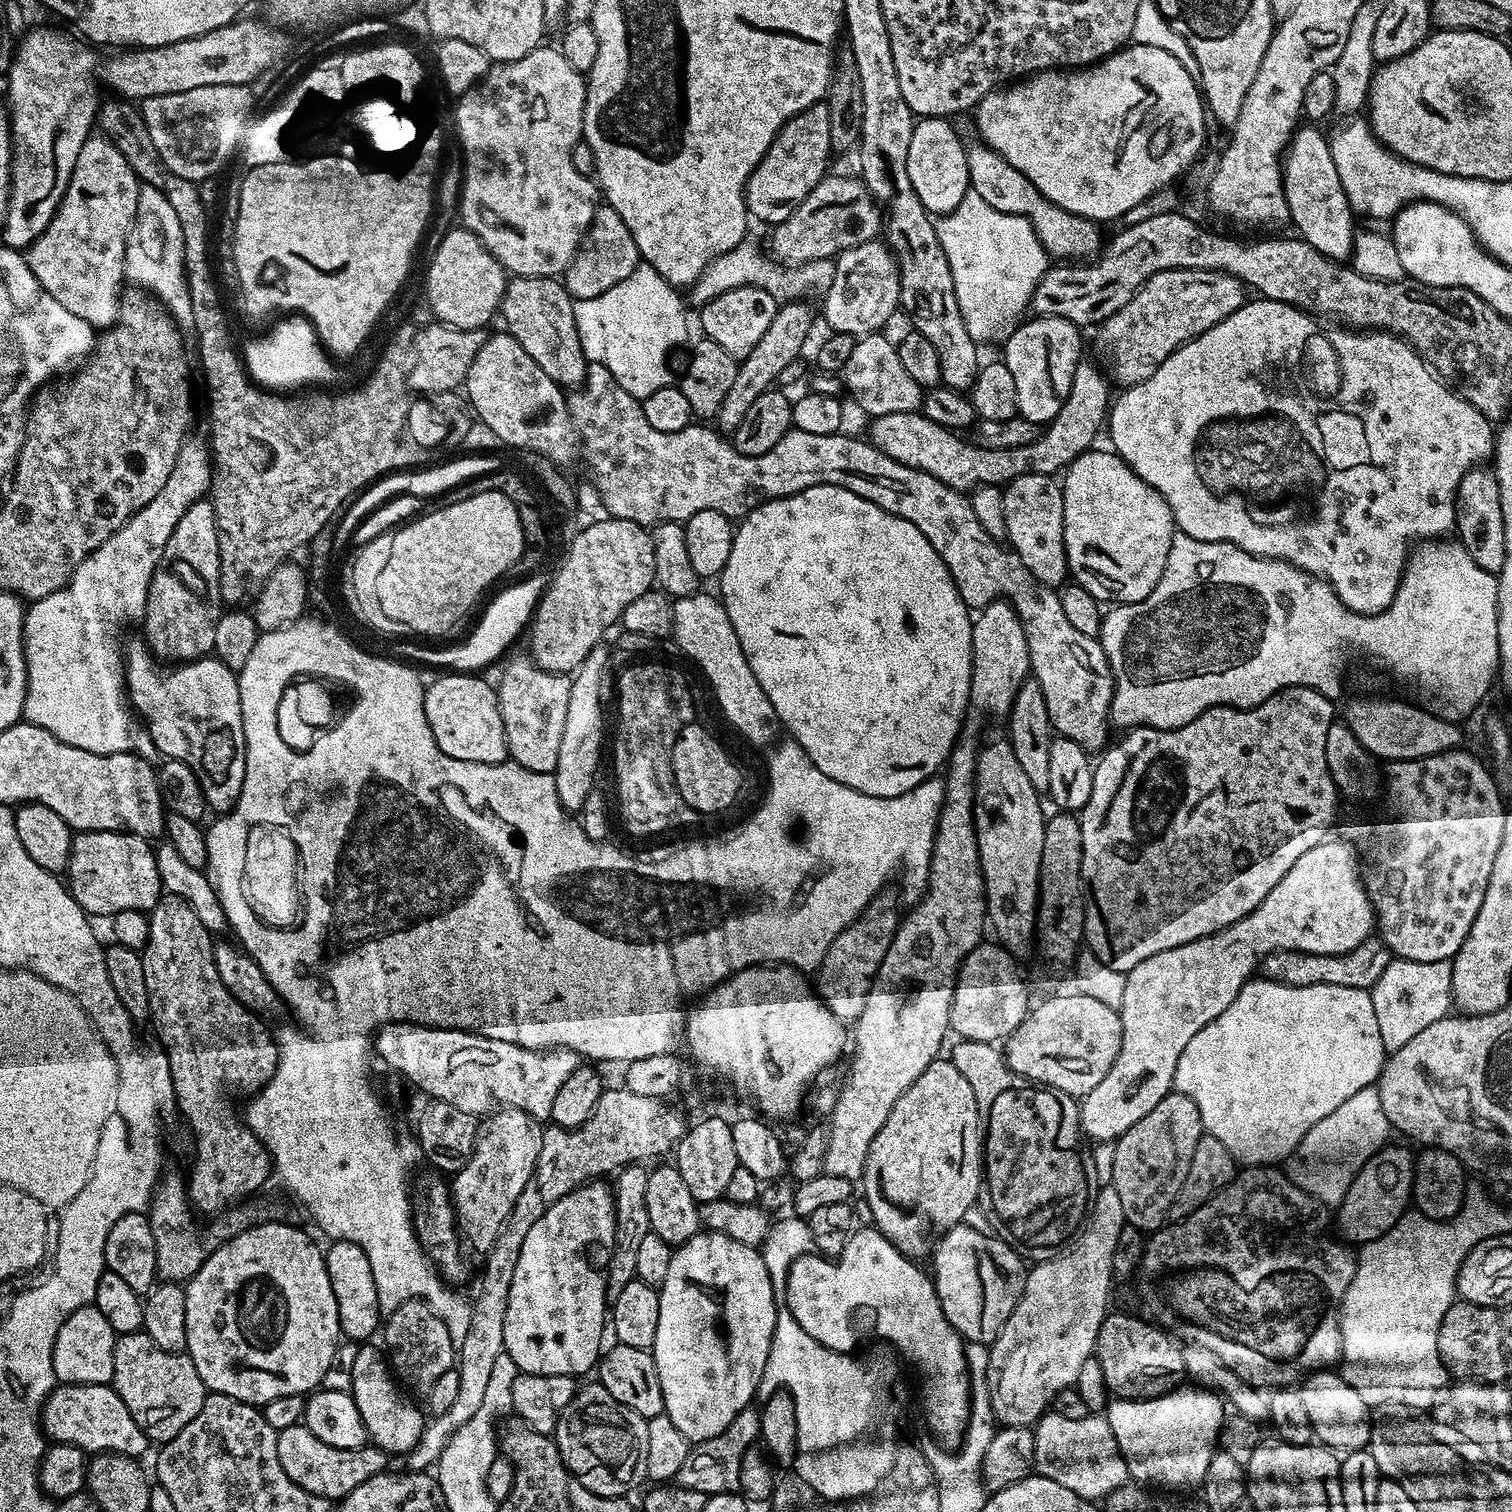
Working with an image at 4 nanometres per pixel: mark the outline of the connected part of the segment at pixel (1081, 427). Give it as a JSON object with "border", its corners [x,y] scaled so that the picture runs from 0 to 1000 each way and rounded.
{"border":[[[715,239],[710,245],[709,257],[702,271],[700,271],[698,276],[688,285],[687,290],[679,295],[671,295],[668,298],[647,296],[637,288],[619,281],[608,272],[576,276],[575,280],[577,281],[573,288],[579,296],[583,298],[583,300],[603,310],[614,312],[629,323],[642,324],[649,320],[665,321],[676,313],[694,315],[706,310],[707,307],[724,294],[722,293],[727,286],[728,288],[734,272],[734,251],[731,247],[730,249],[726,241]]]}

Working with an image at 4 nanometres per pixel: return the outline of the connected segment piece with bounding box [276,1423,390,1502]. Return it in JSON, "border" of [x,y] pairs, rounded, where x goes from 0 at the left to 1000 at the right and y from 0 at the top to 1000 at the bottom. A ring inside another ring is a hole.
{"border":[[[200,941],[194,943],[189,943],[189,946],[183,947],[184,951],[184,967],[187,967],[187,972],[200,985],[205,988],[214,989],[220,993],[224,993],[229,990],[235,983],[238,983],[248,976],[253,974],[257,970],[257,961],[248,956],[239,958],[224,958],[224,956],[216,956],[205,948]]]}

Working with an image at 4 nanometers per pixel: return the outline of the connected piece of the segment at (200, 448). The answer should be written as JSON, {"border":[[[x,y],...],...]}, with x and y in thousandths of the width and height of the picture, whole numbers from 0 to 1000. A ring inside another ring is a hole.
{"border":[[[129,287],[125,288],[122,294],[119,296],[119,302],[115,306],[115,311],[112,311],[112,316],[110,316],[110,321],[94,335],[94,337],[89,339],[81,349],[73,353],[65,364],[62,364],[58,369],[54,372],[49,377],[47,384],[36,393],[30,393],[27,397],[21,397],[18,400],[16,405],[16,435],[17,435],[17,446],[19,446],[19,453],[17,454],[17,462],[16,462],[15,476],[22,480],[28,480],[36,485],[36,488],[43,489],[46,493],[52,493],[52,496],[60,496],[62,499],[89,499],[96,501],[100,501],[103,497],[102,491],[99,488],[97,481],[89,473],[88,469],[85,465],[83,460],[83,453],[82,452],[82,438],[81,436],[81,429],[77,427],[77,420],[79,418],[81,413],[85,413],[87,410],[92,411],[95,405],[98,404],[98,388],[101,384],[102,377],[107,369],[107,364],[110,364],[110,358],[112,358],[112,353],[115,353],[115,348],[118,348],[118,345],[120,343],[120,340],[125,337],[125,335],[130,331],[136,330],[138,327],[140,321],[140,303],[139,301],[139,294]]]}

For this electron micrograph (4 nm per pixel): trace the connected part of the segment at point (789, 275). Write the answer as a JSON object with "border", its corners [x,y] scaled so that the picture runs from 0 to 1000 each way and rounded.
{"border":[[[493,157],[485,165],[472,171],[467,176],[466,181],[460,185],[460,187],[456,191],[458,198],[460,202],[469,201],[473,196],[478,194],[483,190],[490,190],[496,189],[507,192],[514,200],[526,200],[530,197],[534,197],[536,193],[544,194],[550,188],[550,184],[552,181],[552,176],[550,172],[539,172],[532,175],[521,176],[513,174],[510,169],[503,167],[501,162],[497,159],[497,157]]]}

